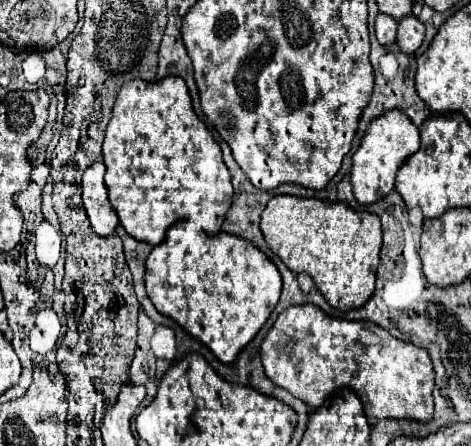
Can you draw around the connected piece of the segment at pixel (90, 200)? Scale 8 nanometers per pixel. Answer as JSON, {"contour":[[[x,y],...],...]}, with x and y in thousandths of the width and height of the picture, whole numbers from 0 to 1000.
{"contour":[[[206,359],[197,372],[189,372],[176,390],[176,462],[189,484],[193,511],[206,529],[231,529],[253,507],[248,475],[231,462],[227,448],[227,422],[223,422],[223,368],[219,359]]]}

